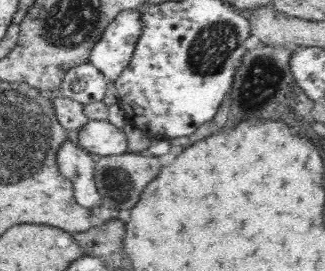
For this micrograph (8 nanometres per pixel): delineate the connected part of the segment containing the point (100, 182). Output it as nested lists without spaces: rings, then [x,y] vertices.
[[[127,151],[114,156],[96,157],[94,180],[105,206],[119,211],[131,210],[139,199],[143,185],[147,185],[147,181],[151,181],[151,177],[155,177],[159,169],[161,163],[157,156]]]

